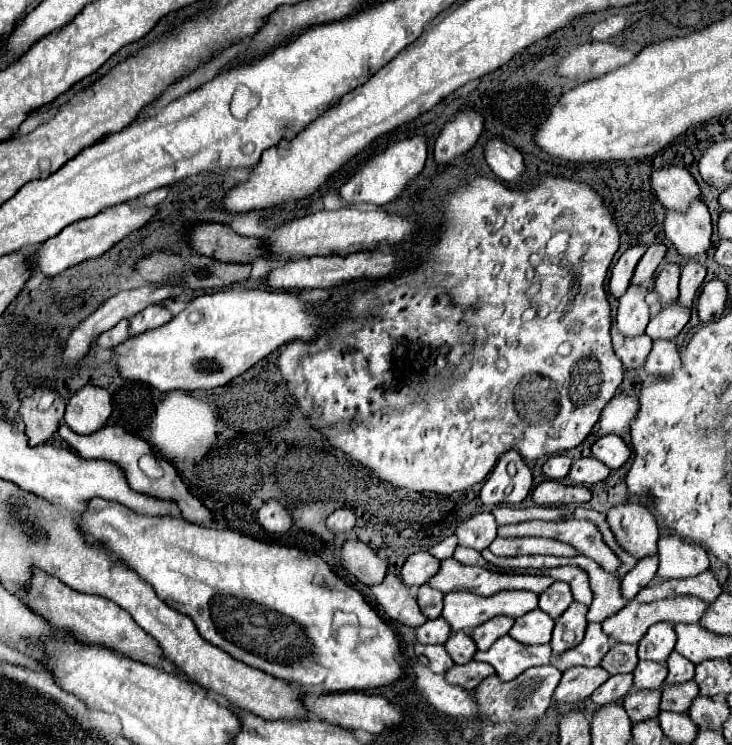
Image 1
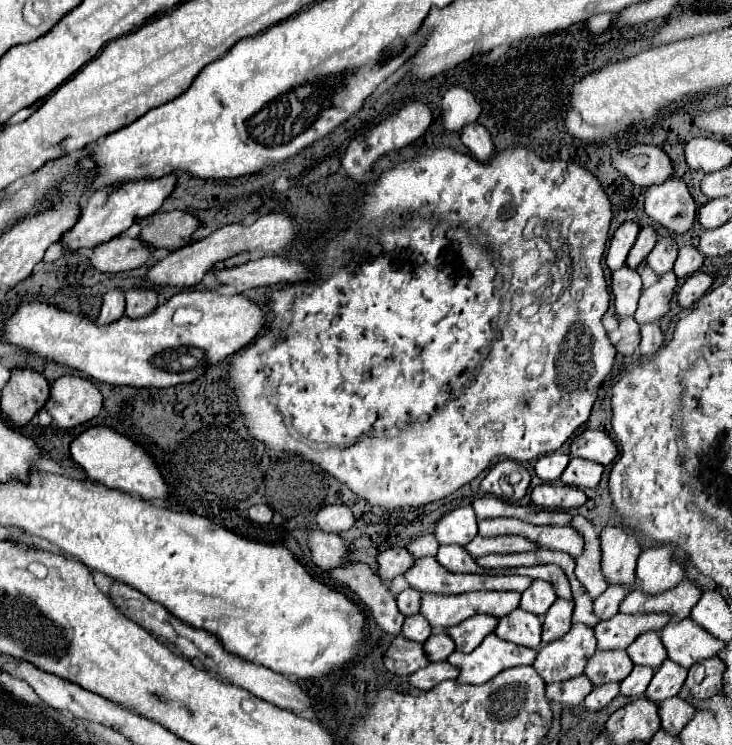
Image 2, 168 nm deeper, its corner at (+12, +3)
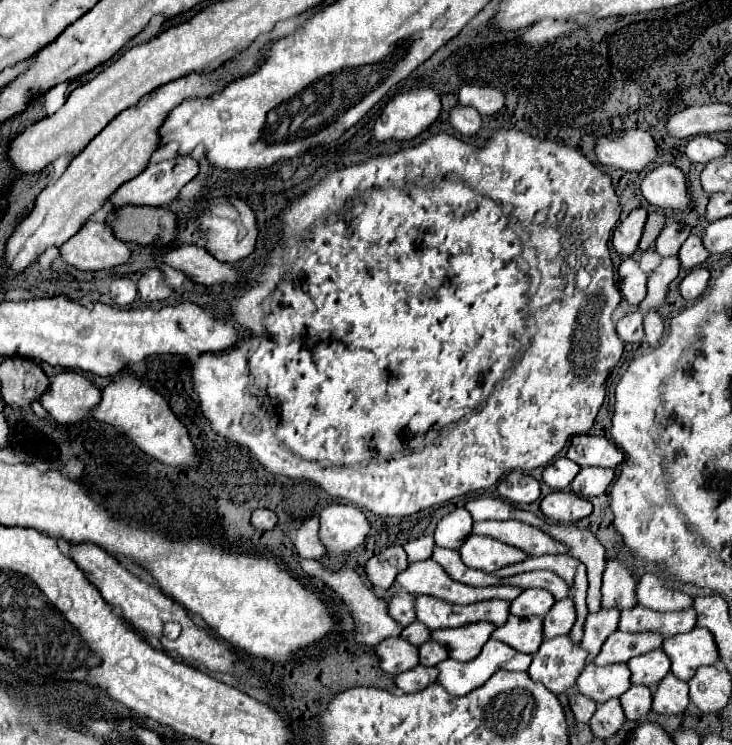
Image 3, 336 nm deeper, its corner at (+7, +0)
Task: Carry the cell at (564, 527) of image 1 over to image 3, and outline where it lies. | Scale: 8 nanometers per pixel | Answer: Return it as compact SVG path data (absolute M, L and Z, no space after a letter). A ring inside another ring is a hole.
M485 520L485 522L475 522L471 534L483 534L491 536L495 540L501 540L509 546L521 548L529 556L543 556L543 554L565 554L567 548L553 538L545 536L541 530L517 522L517 520L505 520L505 522L495 522L495 520Z

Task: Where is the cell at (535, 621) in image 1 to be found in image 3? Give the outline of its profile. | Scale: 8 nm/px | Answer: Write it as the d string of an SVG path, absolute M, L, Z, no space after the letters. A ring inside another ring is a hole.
M511 616L503 626L495 628L491 638L505 642L517 648L519 652L535 654L543 642L543 624L539 616L529 616L529 618Z

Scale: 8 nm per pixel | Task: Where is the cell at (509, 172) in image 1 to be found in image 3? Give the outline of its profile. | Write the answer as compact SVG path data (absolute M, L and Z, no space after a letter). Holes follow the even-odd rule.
M457 104L457 106L451 108L449 122L463 136L473 136L481 128L481 116L479 116L479 112L473 110L471 106L467 108L467 106L461 106L461 104Z

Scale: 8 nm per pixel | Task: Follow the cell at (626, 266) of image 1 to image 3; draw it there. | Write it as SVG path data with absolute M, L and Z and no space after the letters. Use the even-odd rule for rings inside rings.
M635 208L635 210L631 210L629 216L627 216L625 220L621 220L619 226L615 228L611 242L613 242L615 250L617 250L623 258L627 258L627 256L631 256L631 254L637 252L639 238L641 238L645 220L647 220L647 208Z

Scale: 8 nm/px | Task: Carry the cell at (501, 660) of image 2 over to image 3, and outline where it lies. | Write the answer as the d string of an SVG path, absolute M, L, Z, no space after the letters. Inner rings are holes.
M487 640L481 654L475 658L475 660L469 660L469 662L457 662L453 658L447 658L445 662L437 664L437 670L439 670L439 676L437 676L437 682L451 694L451 696L465 696L469 694L471 690L479 688L481 684L485 684L497 670L527 670L529 664L531 664L531 654L523 654L499 640Z

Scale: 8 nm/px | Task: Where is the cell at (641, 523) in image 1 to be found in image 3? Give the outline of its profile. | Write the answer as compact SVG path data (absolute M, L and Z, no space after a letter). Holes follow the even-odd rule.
M607 560L601 586L601 610L633 608L637 604L635 586L637 586L635 578L619 560Z

